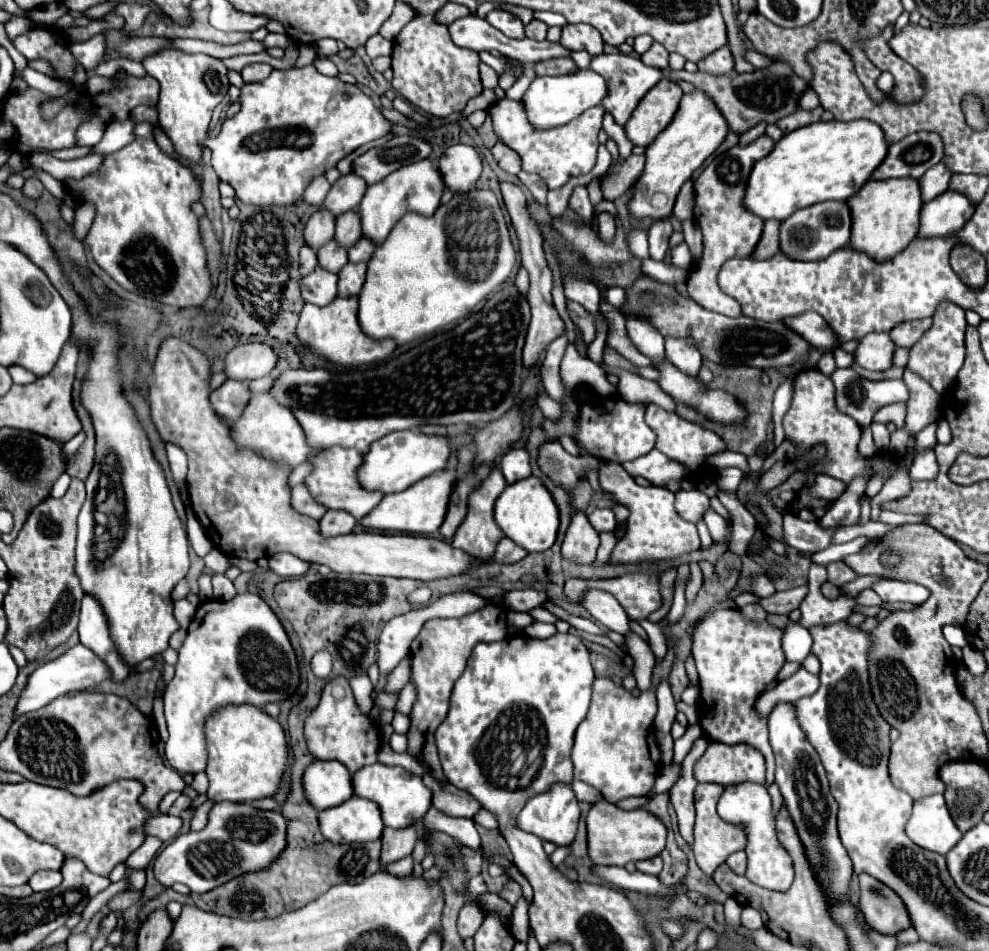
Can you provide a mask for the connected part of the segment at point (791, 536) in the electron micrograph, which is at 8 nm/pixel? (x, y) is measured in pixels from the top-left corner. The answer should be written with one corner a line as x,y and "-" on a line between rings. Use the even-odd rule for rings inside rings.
789,511
782,512
784,518
783,542
791,547
799,547
803,553
817,553
827,549
833,541
837,527
821,527
817,521
803,521

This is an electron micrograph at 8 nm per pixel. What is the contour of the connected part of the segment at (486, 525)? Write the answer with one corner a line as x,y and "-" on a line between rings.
497,465
491,467
489,475
481,481
479,489
471,491
469,495
469,507
467,507
467,515
463,519
463,523
459,525
459,529
455,531
451,543
457,547
457,549
463,549
475,557
479,557
481,561
489,561
491,559
491,553
495,551
495,545
497,541
503,537
503,533
499,531
495,519
493,519
493,505
495,505
495,499
501,495
501,491
507,487
505,483
505,477
501,473
501,469

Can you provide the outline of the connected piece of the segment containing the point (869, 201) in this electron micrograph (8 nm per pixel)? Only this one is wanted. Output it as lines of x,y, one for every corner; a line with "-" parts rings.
885,179
867,181
855,197
847,199
851,213
851,247
867,253
873,261
883,263
903,251
919,229
919,209
923,201
919,197
919,183
915,179

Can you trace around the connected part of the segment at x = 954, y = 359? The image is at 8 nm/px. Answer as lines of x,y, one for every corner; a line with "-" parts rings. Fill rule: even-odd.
941,301
937,305
937,309
935,309
931,329
909,351
907,367
911,371
915,371
917,375
921,375
923,379
927,379
937,393
949,391
951,385
955,383
955,377
957,377
959,369
963,367
963,359
965,359
965,329
967,329
965,311
959,309
959,305
955,305
951,301

